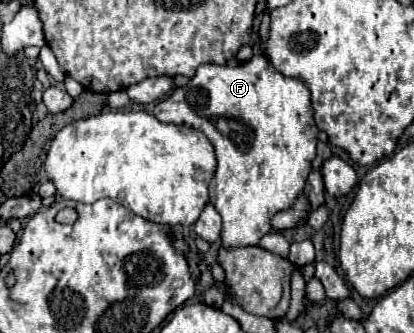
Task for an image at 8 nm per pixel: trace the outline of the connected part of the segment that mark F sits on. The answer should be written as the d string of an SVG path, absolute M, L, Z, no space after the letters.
M253 56L249 62L243 62L243 64L237 64L235 68L233 66L199 66L195 78L189 80L187 86L183 88L175 88L173 94L165 100L161 100L159 104L155 104L153 112L151 112L159 122L171 122L171 124L187 124L191 128L197 128L201 130L209 142L213 144L215 148L215 156L217 156L217 168L215 168L215 174L209 182L209 202L219 210L221 218L223 218L223 230L221 230L221 240L223 240L223 246L227 248L239 248L239 246L255 246L265 234L269 234L271 230L271 216L275 216L277 212L281 210L287 210L295 198L303 192L303 186L307 182L307 176L311 172L311 160L315 158L315 144L317 144L317 126L313 124L313 110L311 110L311 96L309 96L309 90L307 86L303 86L303 82L299 82L297 78L283 78L273 66L271 62L265 58L265 56Z

